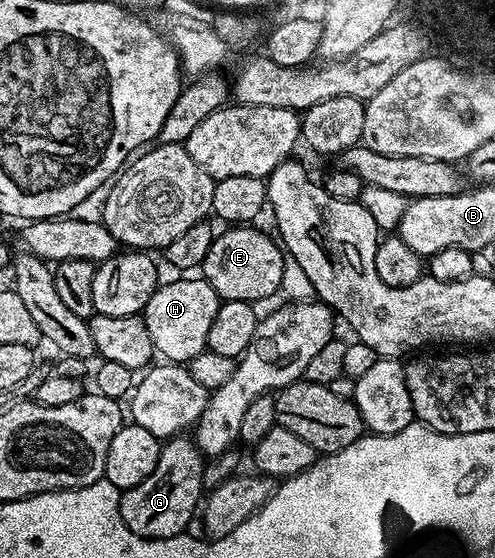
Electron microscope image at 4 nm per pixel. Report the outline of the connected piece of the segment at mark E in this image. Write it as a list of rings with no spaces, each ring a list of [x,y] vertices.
[[[232,225],[220,231],[206,253],[202,278],[209,283],[221,300],[246,301],[253,305],[280,291],[286,252],[271,234],[259,231],[256,225]]]

